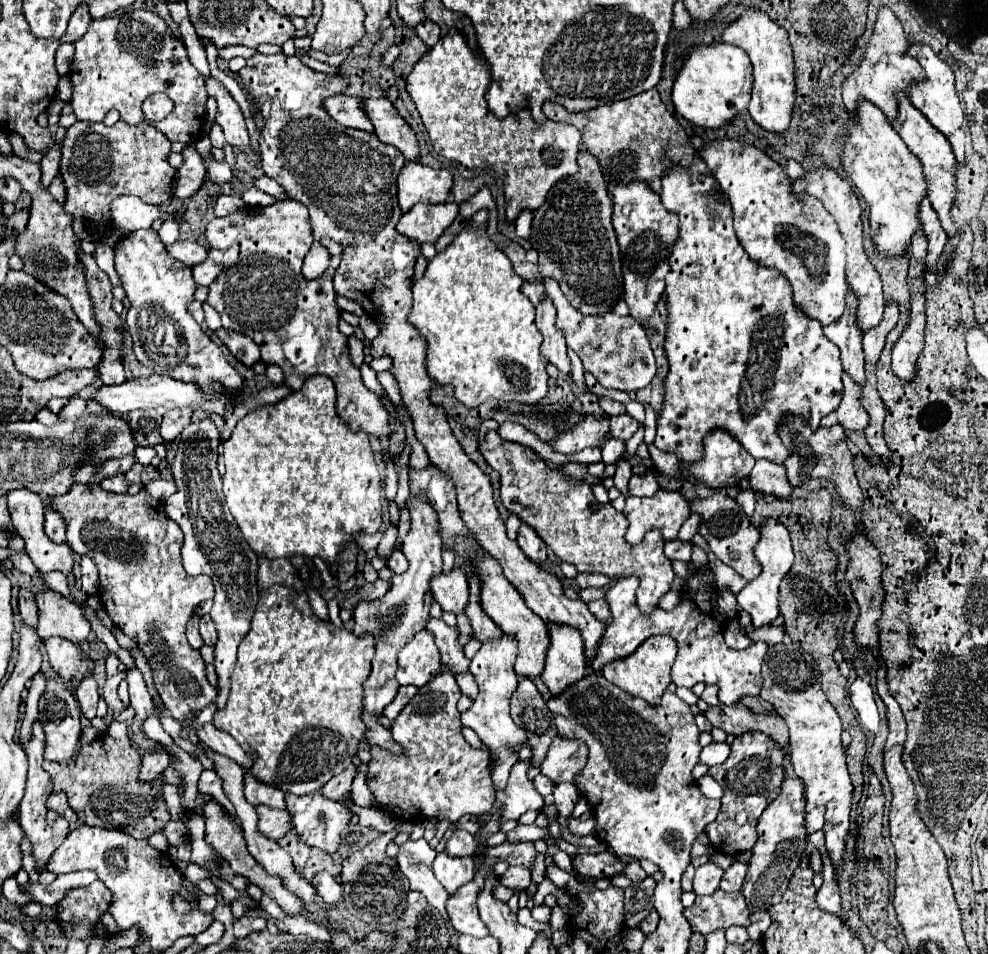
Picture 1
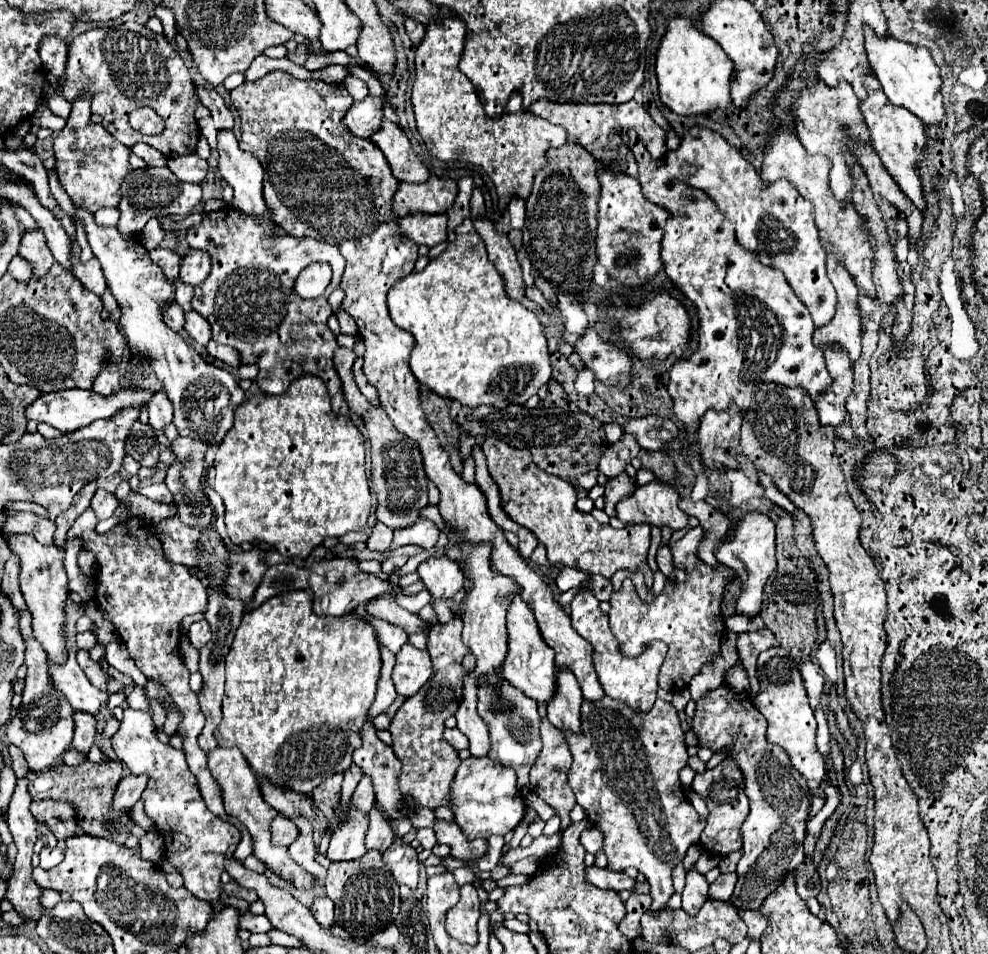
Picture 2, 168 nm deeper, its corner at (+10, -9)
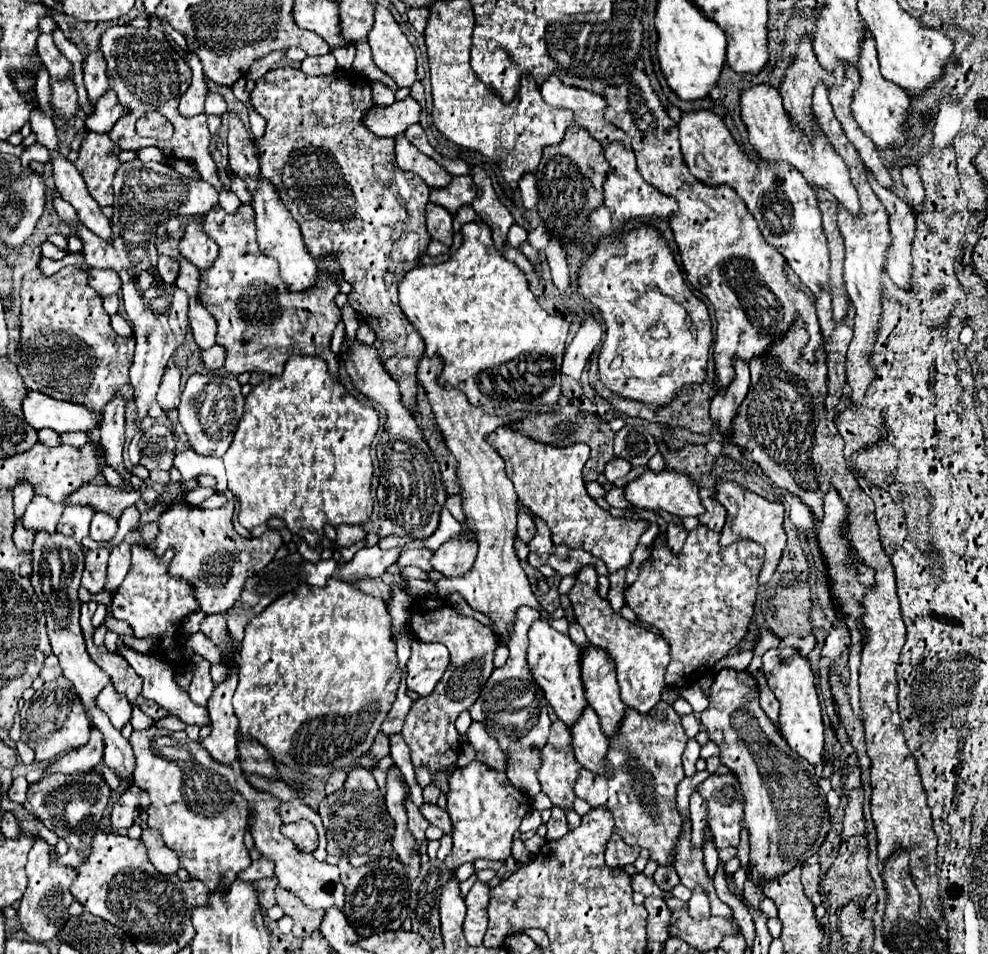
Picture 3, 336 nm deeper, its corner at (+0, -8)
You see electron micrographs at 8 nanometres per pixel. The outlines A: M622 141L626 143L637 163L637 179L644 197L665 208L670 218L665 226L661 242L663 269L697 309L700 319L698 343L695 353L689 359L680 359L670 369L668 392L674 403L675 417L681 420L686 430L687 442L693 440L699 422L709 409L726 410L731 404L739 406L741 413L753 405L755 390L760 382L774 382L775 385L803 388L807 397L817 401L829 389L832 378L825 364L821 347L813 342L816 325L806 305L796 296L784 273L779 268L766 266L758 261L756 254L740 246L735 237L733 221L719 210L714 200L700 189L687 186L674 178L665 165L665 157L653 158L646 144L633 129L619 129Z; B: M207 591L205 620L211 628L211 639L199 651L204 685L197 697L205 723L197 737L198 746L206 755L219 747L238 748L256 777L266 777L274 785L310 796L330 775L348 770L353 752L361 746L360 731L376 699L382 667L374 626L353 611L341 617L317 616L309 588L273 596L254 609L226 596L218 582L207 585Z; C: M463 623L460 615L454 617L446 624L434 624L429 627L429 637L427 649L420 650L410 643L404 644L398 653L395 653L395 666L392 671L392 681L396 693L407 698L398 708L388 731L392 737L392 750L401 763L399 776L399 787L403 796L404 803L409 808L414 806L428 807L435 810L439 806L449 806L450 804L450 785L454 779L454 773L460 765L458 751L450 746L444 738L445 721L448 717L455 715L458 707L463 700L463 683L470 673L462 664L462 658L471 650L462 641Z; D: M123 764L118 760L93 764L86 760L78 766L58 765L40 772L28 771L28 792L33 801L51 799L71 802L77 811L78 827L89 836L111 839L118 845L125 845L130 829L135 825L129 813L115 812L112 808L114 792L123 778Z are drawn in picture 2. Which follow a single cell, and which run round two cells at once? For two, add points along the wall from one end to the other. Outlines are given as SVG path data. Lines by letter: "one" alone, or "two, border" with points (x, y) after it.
A: one
B: two, border (246, 608), (224, 659), (224, 692), (220, 704), (222, 716), (214, 730), (219, 746)
C: two, border (427, 649), (432, 665), (431, 674), (417, 692), (410, 695), (407, 699)
D: one

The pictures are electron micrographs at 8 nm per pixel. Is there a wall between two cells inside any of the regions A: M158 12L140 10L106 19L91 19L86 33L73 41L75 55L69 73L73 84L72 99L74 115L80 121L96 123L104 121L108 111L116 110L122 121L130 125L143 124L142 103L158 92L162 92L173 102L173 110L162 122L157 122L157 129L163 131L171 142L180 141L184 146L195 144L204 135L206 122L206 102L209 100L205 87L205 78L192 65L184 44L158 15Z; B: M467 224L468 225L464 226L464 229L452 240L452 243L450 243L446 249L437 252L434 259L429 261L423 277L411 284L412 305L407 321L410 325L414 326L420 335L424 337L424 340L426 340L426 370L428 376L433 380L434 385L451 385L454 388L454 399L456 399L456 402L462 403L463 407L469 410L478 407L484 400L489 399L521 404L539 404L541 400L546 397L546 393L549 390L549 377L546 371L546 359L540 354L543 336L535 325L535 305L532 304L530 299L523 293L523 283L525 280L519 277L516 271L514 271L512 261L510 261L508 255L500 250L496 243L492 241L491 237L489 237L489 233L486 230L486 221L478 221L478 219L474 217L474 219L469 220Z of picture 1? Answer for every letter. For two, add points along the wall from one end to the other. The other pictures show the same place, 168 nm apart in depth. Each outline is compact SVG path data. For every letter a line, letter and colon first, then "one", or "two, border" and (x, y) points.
A: one
B: one

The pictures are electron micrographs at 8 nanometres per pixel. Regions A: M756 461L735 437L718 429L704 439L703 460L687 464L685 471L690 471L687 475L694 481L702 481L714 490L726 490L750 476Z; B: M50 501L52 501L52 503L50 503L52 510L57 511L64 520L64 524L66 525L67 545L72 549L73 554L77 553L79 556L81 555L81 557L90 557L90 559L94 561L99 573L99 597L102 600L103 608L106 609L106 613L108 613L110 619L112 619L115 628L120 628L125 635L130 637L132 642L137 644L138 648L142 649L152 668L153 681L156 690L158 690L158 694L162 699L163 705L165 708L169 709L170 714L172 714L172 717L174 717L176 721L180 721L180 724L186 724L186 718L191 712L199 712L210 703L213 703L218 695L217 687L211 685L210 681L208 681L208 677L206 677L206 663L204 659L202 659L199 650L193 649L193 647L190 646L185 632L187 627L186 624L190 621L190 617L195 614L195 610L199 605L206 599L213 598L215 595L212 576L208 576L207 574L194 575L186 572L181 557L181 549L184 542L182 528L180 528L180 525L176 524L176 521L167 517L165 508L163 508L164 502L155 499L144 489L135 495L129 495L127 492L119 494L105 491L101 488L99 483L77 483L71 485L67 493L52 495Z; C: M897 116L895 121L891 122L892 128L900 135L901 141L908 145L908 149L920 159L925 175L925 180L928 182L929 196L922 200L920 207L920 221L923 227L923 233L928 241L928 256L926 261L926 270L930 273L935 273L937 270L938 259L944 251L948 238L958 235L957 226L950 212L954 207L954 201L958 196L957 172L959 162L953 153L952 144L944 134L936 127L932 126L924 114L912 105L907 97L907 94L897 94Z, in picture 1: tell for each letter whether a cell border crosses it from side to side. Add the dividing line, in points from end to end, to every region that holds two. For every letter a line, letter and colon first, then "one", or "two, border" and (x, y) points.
A: one
B: one
C: two, border (928, 198), (939, 223), (949, 237)

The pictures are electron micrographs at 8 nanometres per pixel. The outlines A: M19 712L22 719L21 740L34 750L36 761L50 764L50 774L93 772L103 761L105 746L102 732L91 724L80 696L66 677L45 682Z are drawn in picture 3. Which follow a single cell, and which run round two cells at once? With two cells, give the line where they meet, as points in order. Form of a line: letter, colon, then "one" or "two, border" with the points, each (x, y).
A: two, border (92, 725), (88, 739), (84, 744), (71, 751), (67, 751), (49, 763)

